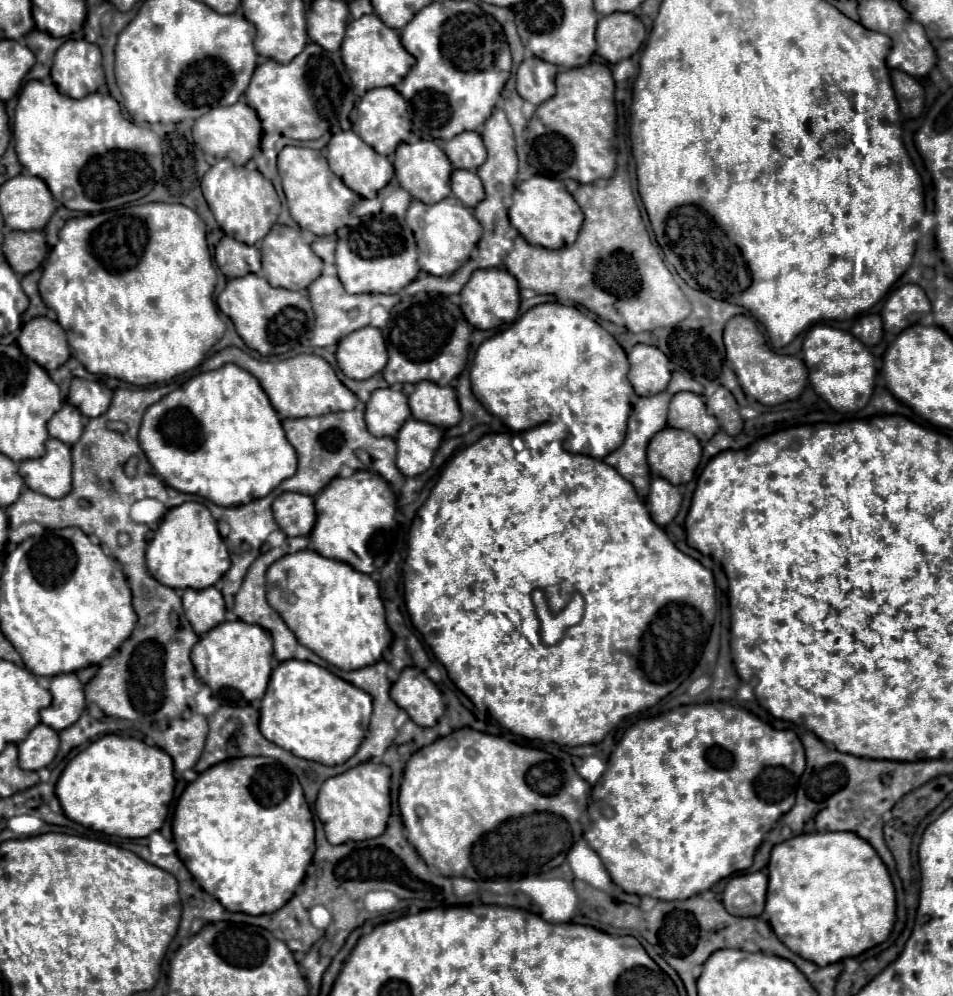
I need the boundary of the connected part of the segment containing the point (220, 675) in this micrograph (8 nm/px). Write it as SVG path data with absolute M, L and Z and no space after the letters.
M243 621L221 623L217 629L205 633L191 649L191 661L197 677L211 689L213 697L217 697L223 705L233 707L245 707L265 695L271 675L271 657L273 641L269 633L259 625L249 625Z

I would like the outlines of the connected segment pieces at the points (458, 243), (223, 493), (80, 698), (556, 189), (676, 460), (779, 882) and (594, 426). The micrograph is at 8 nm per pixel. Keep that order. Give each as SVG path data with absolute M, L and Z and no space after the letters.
M453 195L439 203L433 203L433 205L421 203L417 199L411 201L405 221L415 235L415 247L419 253L421 269L425 273L439 275L439 277L455 273L469 259L471 251L475 249L475 245L483 233L479 221L473 217L471 209L461 205L461 201L457 201L457 197L453 197Z
M225 363L219 369L191 377L183 387L153 403L141 423L139 445L155 473L173 489L205 497L221 507L243 505L269 495L281 481L297 471L297 455L289 445L281 419L273 409L261 383L245 369Z
M67 673L53 677L49 691L53 695L53 703L40 711L41 721L51 729L61 731L73 725L85 711L83 685L75 673Z
M533 175L531 179L519 183L511 195L509 207L511 225L531 243L547 249L559 249L571 245L577 239L577 233L583 225L583 211L565 189L563 181L549 179L543 175Z
M665 427L651 439L647 461L653 477L665 477L673 485L683 485L695 477L701 461L701 443L689 431Z
M851 831L807 833L791 837L773 847L773 867L769 861L769 891L761 919L771 923L775 935L797 955L815 965L831 965L883 943L895 921L895 889L889 871L877 851Z
M543 303L477 349L471 387L481 405L505 423L506 433L549 423L551 437L565 451L603 459L625 439L633 395L627 371L625 351L599 323L575 307Z

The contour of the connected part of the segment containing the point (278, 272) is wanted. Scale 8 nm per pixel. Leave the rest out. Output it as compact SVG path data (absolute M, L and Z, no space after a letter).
M273 225L273 229L261 241L261 255L263 255L261 275L273 287L283 287L283 289L293 289L293 291L305 289L321 275L321 269L323 269L323 261L303 241L301 233L285 225Z

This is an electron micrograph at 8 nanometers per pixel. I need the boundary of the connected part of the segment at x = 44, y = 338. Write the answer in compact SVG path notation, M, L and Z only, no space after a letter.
M35 317L23 323L17 345L29 359L37 361L47 371L61 367L71 357L63 327L47 317Z

